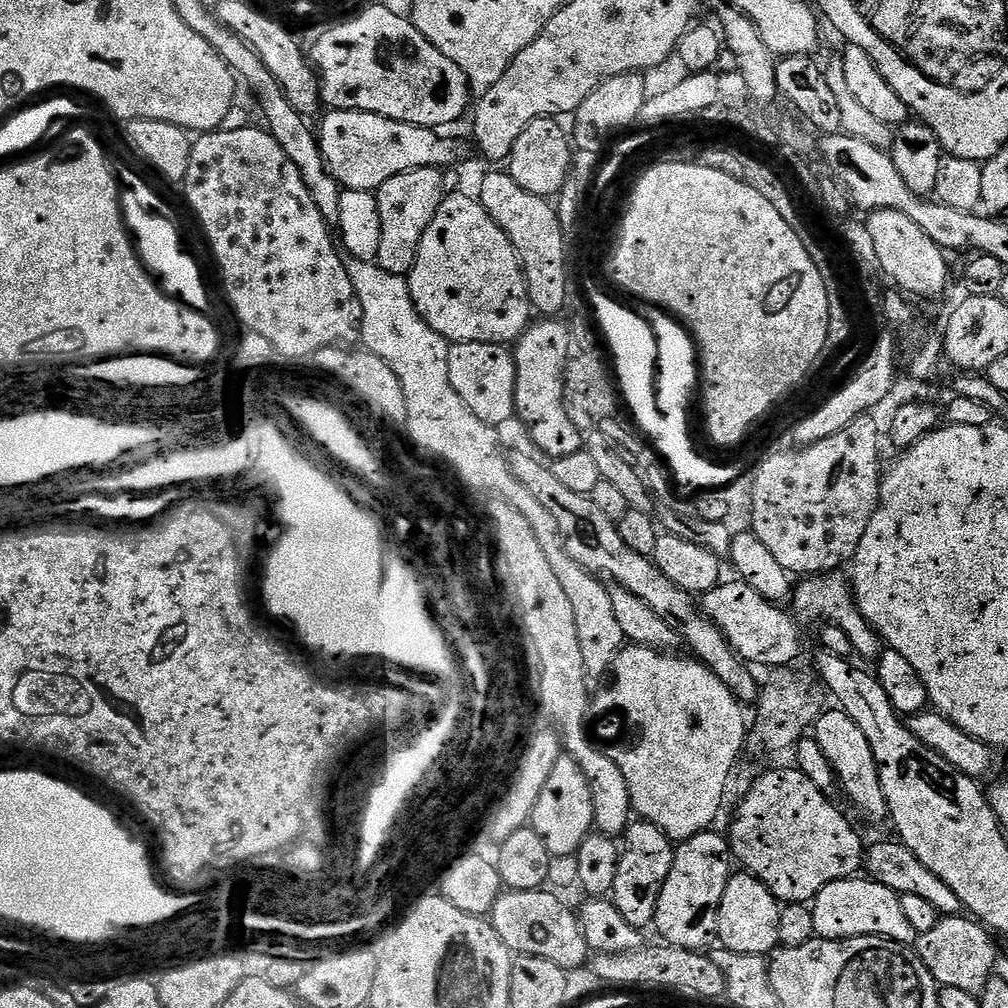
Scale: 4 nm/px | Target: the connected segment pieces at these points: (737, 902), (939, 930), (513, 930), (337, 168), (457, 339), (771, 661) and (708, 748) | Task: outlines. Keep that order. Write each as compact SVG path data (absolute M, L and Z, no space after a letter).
M747 870L738 872L729 875L726 894L722 894L716 935L719 943L734 954L767 957L778 948L778 918L782 905L757 876Z
M945 915L936 923L934 930L919 933L914 951L926 966L926 970L930 970L930 974L936 979L940 988L954 986L958 990L978 994L997 971L995 944L997 941L983 924L967 915L964 916Z
M535 888L534 890L504 890L500 896L493 902L492 911L490 913L490 923L494 926L494 930L498 934L498 938L502 938L502 942L508 951L516 956L533 956L534 958L546 958L546 962L554 962L554 966L563 968L565 972L575 973L575 968L580 968L589 963L590 949L586 942L586 934L582 934L582 926L580 925L579 915L575 911L572 912L559 900L557 893L544 888Z
M369 112L327 113L329 116L318 127L318 139L322 158L330 175L341 189L362 190L375 193L394 174L419 168L447 169L447 164L460 160L460 144L447 140L439 131L414 126Z
M445 195L434 222L422 234L416 261L406 279L418 314L452 344L490 342L508 346L530 327L528 287L518 254L475 195Z
M732 578L732 581L721 582L702 596L702 611L705 616L714 621L718 626L718 630L722 630L722 634L730 642L730 646L736 651L737 656L749 665L765 664L765 669L782 668L791 665L796 655L800 652L800 628L796 625L796 620L779 604L772 604L766 598L762 598L762 594L758 594L758 590L754 590L745 584L739 578Z
M625 646L612 659L610 677L612 676L612 685L600 696L600 701L595 701L594 708L600 712L612 712L612 717L608 720L608 725L601 730L600 736L603 741L603 749L606 758L618 762L618 770L622 770L622 775L626 777L626 786L630 786L630 802L632 803L633 813L639 819L649 820L658 830L665 832L674 842L689 840L694 838L694 834L707 832L713 827L716 815L720 812L720 807L724 804L724 791L728 788L728 779L732 776L732 767L736 764L736 759L745 751L746 721L744 722L745 705L737 700L736 696L714 674L705 664L700 663L695 658L687 660L680 654L669 654L667 652L657 652L655 648L638 648L635 646Z

